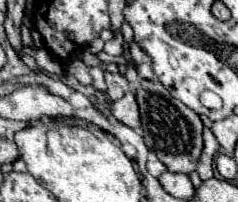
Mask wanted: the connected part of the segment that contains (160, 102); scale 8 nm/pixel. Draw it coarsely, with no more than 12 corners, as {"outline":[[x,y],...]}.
{"outline":[[157,80],[135,92],[143,140],[169,172],[203,150],[199,114]]}

